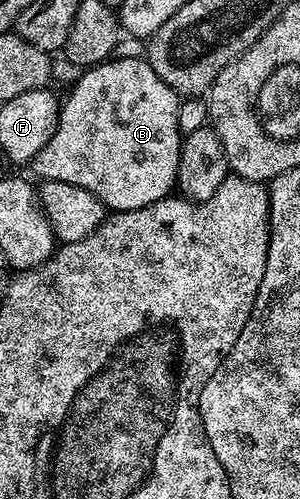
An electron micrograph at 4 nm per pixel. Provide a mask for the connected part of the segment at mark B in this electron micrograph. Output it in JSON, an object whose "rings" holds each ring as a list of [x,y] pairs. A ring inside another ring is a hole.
{"rings":[[[142,57],[117,58],[100,62],[82,71],[75,87],[62,99],[59,122],[51,138],[33,159],[33,167],[40,179],[64,182],[93,192],[112,211],[145,208],[157,200],[168,197],[176,189],[177,164],[181,135],[177,112],[181,101],[151,65]]]}

